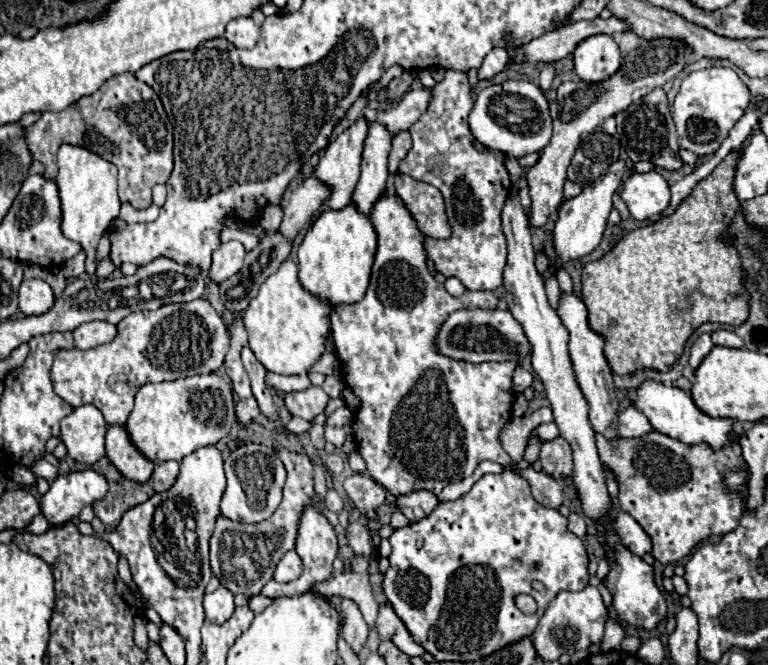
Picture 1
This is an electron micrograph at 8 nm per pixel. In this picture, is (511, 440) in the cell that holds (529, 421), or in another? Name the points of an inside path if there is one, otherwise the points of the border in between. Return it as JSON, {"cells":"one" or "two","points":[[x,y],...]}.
{"cells":"one","points":[[521,434]]}

